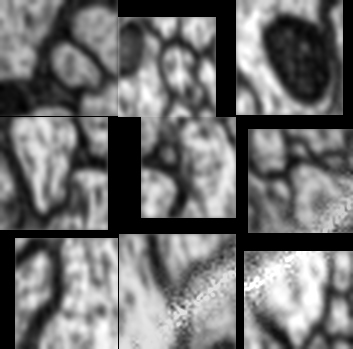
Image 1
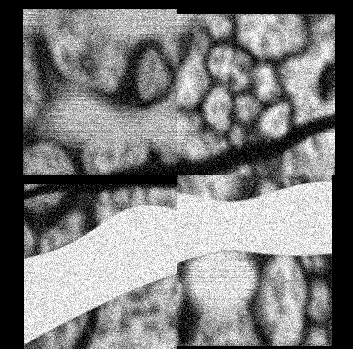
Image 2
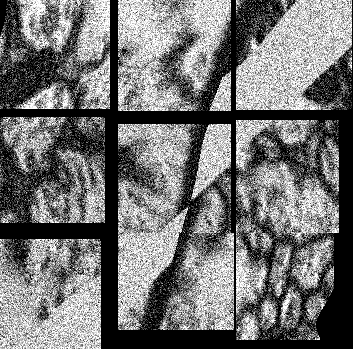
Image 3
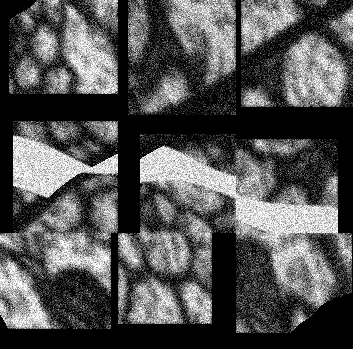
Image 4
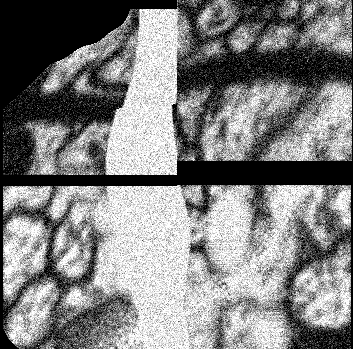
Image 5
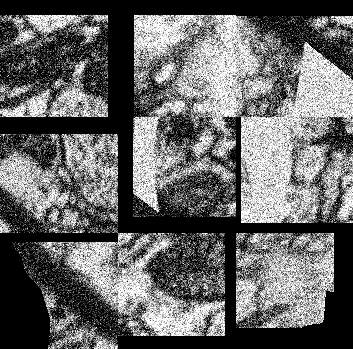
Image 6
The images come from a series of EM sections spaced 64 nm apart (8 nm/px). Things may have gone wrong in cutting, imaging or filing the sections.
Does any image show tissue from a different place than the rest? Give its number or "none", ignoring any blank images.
6

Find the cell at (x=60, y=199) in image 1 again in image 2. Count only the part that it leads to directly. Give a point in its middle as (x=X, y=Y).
(x=115, y=155)

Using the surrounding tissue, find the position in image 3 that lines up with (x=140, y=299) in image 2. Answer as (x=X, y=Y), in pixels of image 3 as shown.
(x=63, y=280)

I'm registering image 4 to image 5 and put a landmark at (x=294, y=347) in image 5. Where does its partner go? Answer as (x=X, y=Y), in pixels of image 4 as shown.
(x=325, y=159)

